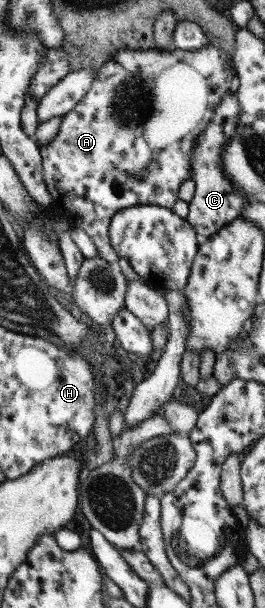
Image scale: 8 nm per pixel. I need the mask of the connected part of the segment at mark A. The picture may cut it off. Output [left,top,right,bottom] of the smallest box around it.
[37,41,235,265]

